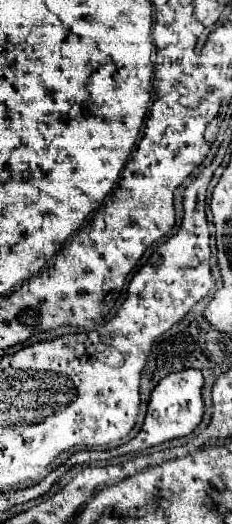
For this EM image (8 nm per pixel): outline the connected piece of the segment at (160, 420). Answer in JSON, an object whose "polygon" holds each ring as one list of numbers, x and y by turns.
{"polygon":[[183,370,183,372,175,372,175,374,169,374,165,376,157,388,151,392,151,400,149,400,149,408,147,408,147,416,145,416,145,424,141,428,141,432,127,444,119,446,119,448,113,448,113,450,105,450,105,452,77,452,75,456,69,458,69,464,65,464,63,468,51,472,51,476,47,476,47,480,43,480,39,486,35,486,35,490,39,488,39,496,49,492,51,486,55,482,61,480,61,476,73,466,73,464,83,464,83,462,89,462,89,460,111,460,113,456,123,456,123,454,129,454,129,452,139,452,139,450,145,450,145,448,151,448,151,446,159,446,163,442,169,442,173,438,183,438,187,434,191,434,203,420,203,414,205,414,205,404,203,404,203,374,199,370]]}

